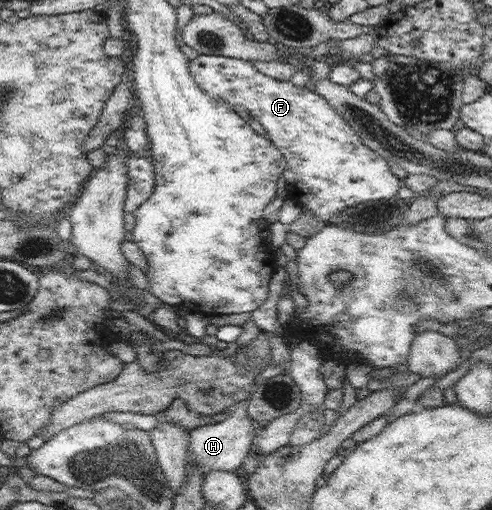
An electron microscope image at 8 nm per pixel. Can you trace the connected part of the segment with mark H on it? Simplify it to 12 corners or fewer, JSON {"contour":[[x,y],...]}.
{"contour":[[239,402],[191,430],[188,463],[236,470],[261,426]]}

